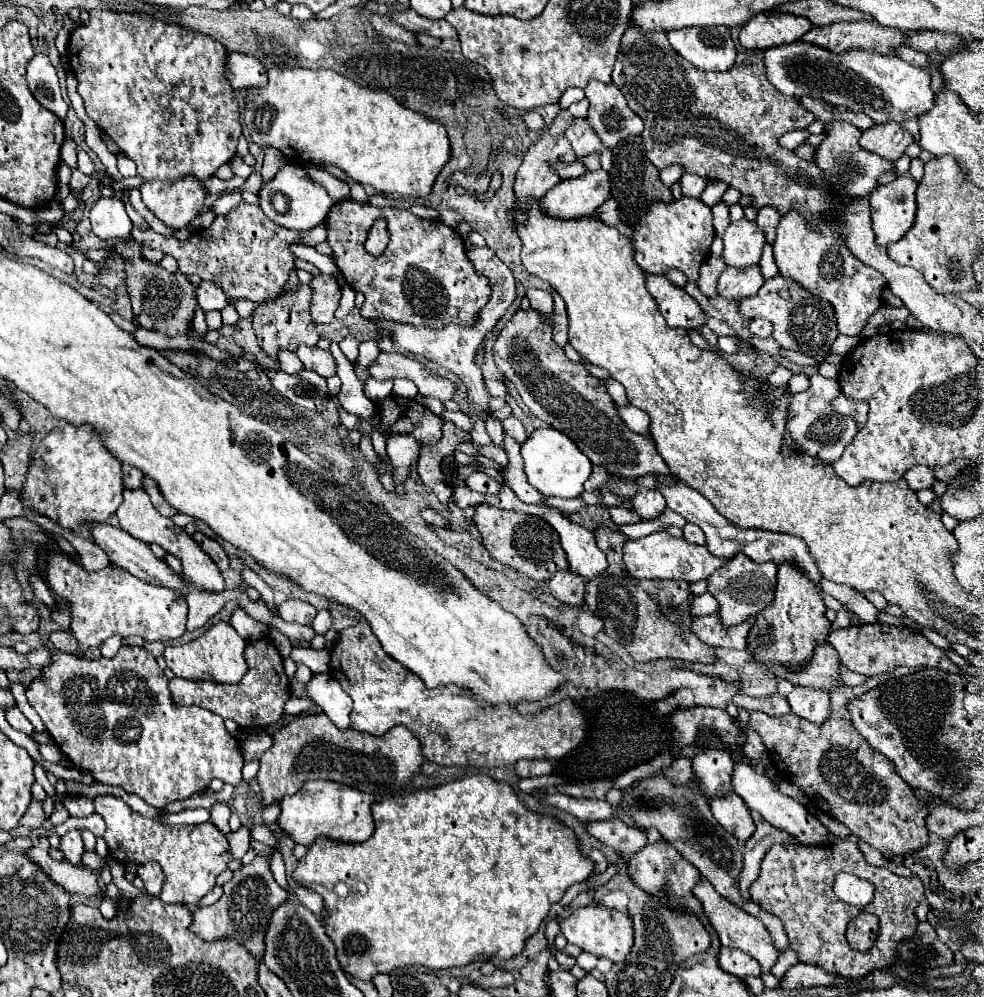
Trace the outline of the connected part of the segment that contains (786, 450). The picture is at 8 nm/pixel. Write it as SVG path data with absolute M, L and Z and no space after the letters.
M813 375L811 385L807 391L793 395L789 403L789 417L787 417L787 427L785 427L785 437L783 437L783 447L781 455L793 455L793 453L803 453L817 457L825 463L837 461L857 433L855 421L851 417L843 417L841 413L835 413L831 401L837 395L836 390L840 390L836 379L828 379L821 375Z

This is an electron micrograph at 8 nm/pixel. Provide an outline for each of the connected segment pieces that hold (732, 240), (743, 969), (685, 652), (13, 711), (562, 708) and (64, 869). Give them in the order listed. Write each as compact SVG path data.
M739 219L731 223L723 233L723 253L721 259L731 267L751 267L761 259L761 249L765 245L763 231L755 221Z
M721 947L719 963L721 963L723 971L727 971L727 973L739 977L739 979L761 975L761 967L751 955L737 951L737 949L731 949L731 947Z
M597 527L595 531L599 549L607 555L609 567L595 581L589 581L585 587L585 603L589 611L605 623L605 633L621 643L635 663L649 663L655 659L679 659L689 663L715 663L715 649L691 631L691 611L689 601L693 593L689 591L687 581L637 581L629 577L627 567L623 565L621 547L627 539L619 533L617 527L605 529Z
M17 707L7 709L7 711L5 711L5 719L9 721L9 725L11 725L13 729L19 729L19 731L23 731L23 733L27 733L27 735L33 733L33 725L31 725L31 721L27 721L25 715L23 715Z
M359 621L357 625L343 629L339 635L341 635L339 641L333 645L330 669L332 667L338 669L332 671L333 677L353 699L351 721L353 729L357 731L369 735L383 735L395 725L405 725L421 741L423 755L429 761L437 765L465 765L465 767L469 765L469 767L489 767L489 769L513 765L519 759L547 759L547 757L561 759L563 755L569 755L573 749L579 747L579 743L585 741L587 719L583 711L577 705L573 705L569 699L539 715L519 715L509 705L497 705L495 709L487 709L483 703L475 703L473 697L467 697L467 693L451 685L427 689L423 681L419 681L419 677L411 675L411 671L403 669L403 665L391 661L391 657L383 653L367 621Z
M43 837L35 839L33 847L27 849L27 857L41 867L41 871L57 885L61 885L65 889L65 893L73 893L73 895L83 895L83 897L103 897L103 889L97 885L97 877L91 869L87 867L79 867L75 869L75 865L67 865L67 861L53 861L47 853L43 853Z

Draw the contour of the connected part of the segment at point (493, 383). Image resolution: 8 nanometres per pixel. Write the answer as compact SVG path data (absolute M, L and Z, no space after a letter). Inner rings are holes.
M485 380L487 389L493 397L506 397L509 395L509 391L506 385L498 380Z

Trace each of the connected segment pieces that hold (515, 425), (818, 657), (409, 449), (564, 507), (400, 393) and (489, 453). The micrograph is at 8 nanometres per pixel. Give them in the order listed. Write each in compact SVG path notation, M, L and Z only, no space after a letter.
M511 415L511 417L507 417L507 419L503 419L503 429L505 429L505 433L507 433L507 435L511 435L517 443L527 441L527 435L525 435L525 429L523 429L521 421L519 421L519 419L515 419L513 415Z
M819 645L819 649L815 649L815 661L811 663L811 669L807 669L807 673L787 673L787 669L779 669L779 667L771 667L771 671L781 677L791 681L793 685L803 685L803 687L819 687L819 689L829 689L829 691L837 691L839 687L843 687L845 683L841 681L841 659L835 653L835 649L831 649L831 645Z
M395 433L387 437L387 455L389 455L389 461L395 465L393 479L397 485L395 493L399 493L399 496L405 493L405 481L407 475L411 473L411 463L419 457L419 447L421 445L413 435Z
M577 497L577 499L547 499L547 505L553 507L553 509L559 509L559 511L567 511L567 513L579 513L583 507L587 507L587 503Z
M395 381L395 383L393 383L393 395L395 395L395 397L413 399L413 397L418 394L418 389L415 389L415 385L411 385L411 381Z
M469 439L469 443L473 445L473 449L475 449L477 453L481 453L481 455L493 459L495 463L499 463L499 465L505 465L505 463L507 463L507 453L501 451L499 447L495 447L495 445L477 445L473 439Z

